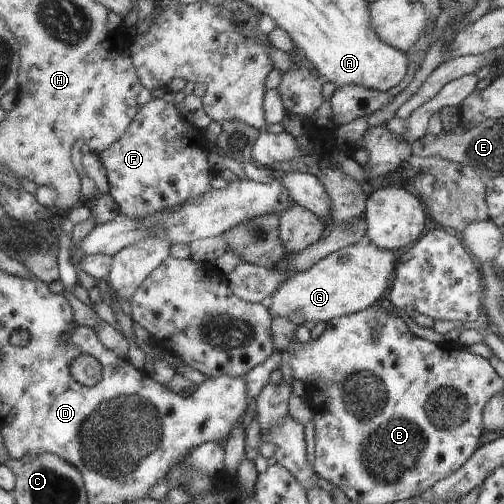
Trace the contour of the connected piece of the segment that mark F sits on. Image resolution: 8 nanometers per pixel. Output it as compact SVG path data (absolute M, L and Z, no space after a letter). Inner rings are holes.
M153 96L141 106L126 134L107 148L107 152L99 154L107 170L110 195L120 214L139 220L169 208L179 208L189 198L209 194L212 176L205 154L211 145L205 134L195 128L175 104Z

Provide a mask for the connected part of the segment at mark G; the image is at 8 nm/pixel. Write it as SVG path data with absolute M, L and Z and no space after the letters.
M363 235L361 240L329 253L305 272L288 278L267 299L265 307L271 319L279 317L289 320L293 312L299 312L307 322L316 323L327 323L331 319L365 310L381 299L396 258L393 251L377 248Z

